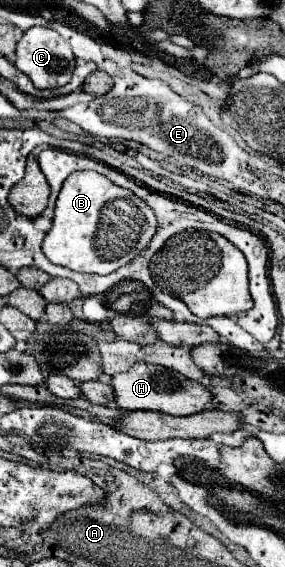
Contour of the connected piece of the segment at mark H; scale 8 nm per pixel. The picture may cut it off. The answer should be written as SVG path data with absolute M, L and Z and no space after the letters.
M138 362L128 372L116 374L112 378L112 388L116 404L122 410L156 410L172 416L190 416L210 406L212 400L210 390L200 382L190 380L180 372L162 366L152 366L146 362Z

